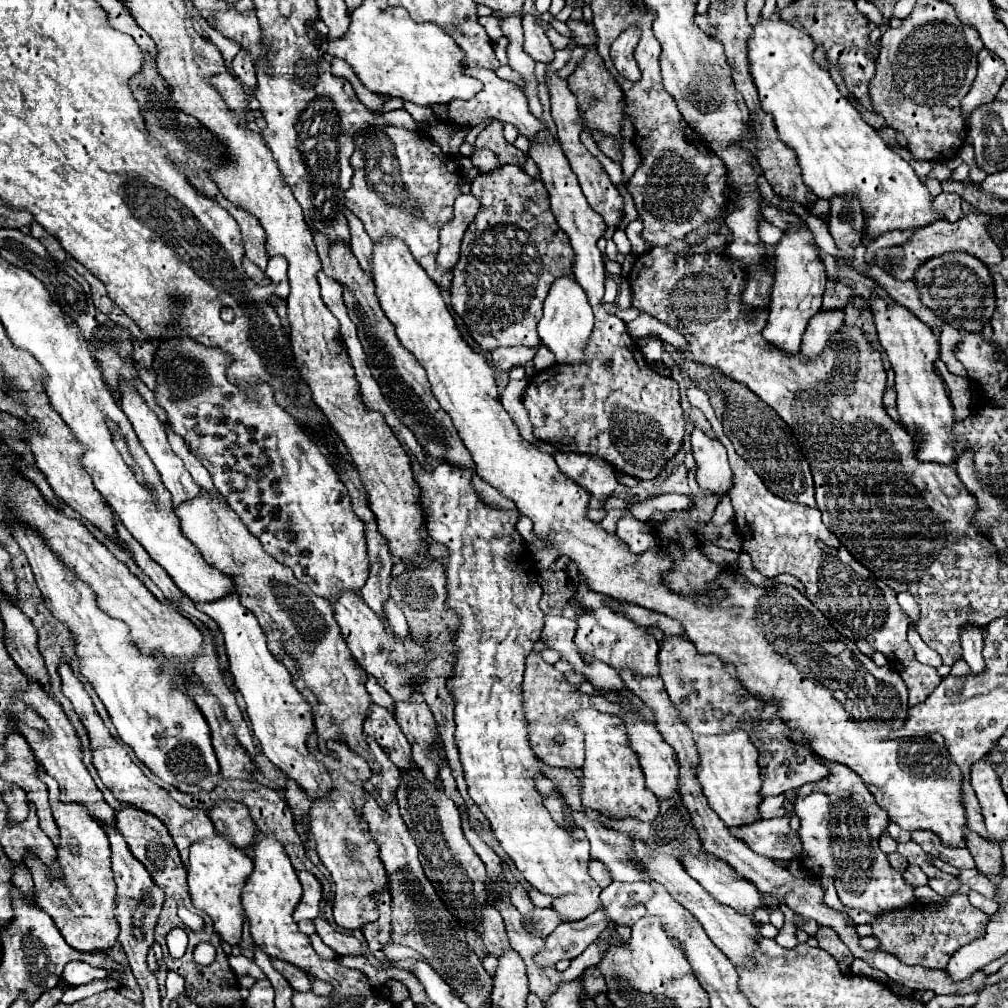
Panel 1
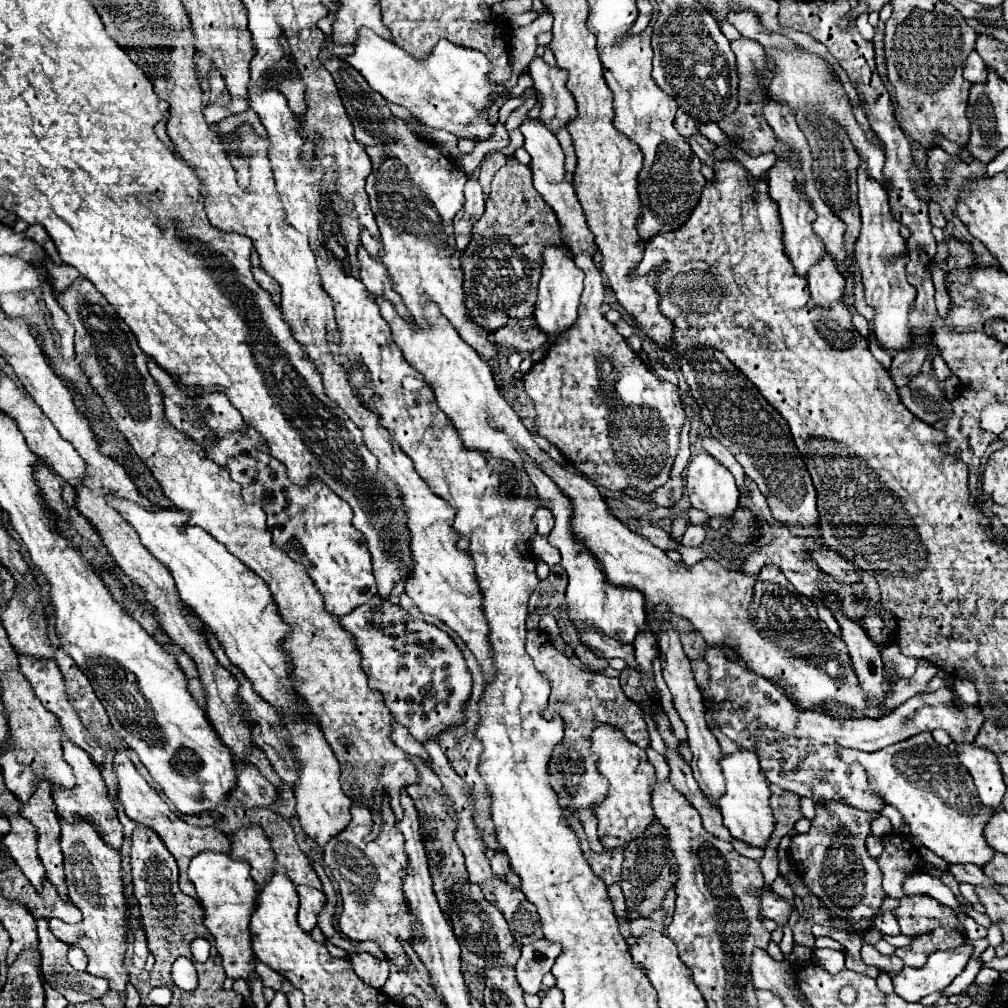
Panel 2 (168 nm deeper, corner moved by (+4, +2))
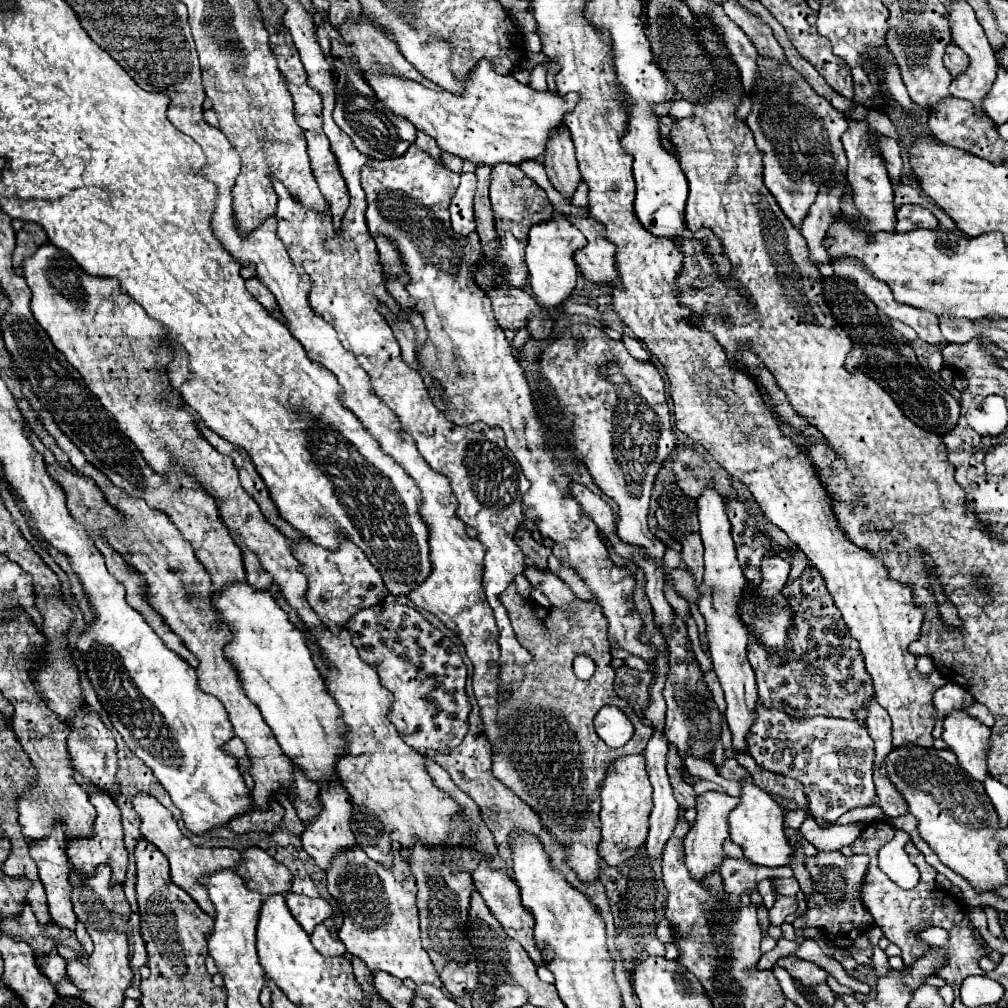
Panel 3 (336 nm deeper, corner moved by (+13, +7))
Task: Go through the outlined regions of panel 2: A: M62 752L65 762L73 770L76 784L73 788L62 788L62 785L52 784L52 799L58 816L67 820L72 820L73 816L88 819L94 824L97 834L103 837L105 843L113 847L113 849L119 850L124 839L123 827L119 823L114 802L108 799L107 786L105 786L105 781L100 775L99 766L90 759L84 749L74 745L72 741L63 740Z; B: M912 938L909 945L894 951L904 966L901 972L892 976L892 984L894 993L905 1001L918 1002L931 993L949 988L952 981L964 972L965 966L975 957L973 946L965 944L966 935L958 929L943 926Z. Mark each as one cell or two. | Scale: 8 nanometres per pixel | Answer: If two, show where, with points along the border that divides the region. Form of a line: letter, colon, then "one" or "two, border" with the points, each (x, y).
A: one
B: two, border (964, 944), (933, 952), (920, 967), (904, 966)

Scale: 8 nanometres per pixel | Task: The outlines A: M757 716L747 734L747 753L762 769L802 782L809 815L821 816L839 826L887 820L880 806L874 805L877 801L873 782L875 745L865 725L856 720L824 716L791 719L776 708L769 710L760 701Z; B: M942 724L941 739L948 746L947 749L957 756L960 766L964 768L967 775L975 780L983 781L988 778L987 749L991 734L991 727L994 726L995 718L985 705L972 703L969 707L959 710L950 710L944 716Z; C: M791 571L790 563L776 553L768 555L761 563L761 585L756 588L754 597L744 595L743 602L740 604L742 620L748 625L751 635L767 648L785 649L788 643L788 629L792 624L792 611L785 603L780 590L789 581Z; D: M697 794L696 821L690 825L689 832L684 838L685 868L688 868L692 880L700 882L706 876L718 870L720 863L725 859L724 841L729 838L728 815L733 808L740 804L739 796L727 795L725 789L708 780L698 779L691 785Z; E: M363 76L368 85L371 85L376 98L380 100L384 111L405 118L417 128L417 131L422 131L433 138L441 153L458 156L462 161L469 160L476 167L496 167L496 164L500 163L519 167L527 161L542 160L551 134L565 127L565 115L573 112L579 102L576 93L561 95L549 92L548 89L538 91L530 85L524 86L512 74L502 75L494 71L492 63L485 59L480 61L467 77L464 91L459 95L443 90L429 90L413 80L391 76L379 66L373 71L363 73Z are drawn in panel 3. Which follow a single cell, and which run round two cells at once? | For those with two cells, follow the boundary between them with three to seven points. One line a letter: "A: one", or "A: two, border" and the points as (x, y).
A: two, border (873, 805), (863, 805), (849, 809), (839, 816), (836, 822)
B: two, border (965, 708), (974, 717), (990, 727)
C: one
D: two, border (725, 793), (713, 790), (706, 791), (697, 796)
E: one

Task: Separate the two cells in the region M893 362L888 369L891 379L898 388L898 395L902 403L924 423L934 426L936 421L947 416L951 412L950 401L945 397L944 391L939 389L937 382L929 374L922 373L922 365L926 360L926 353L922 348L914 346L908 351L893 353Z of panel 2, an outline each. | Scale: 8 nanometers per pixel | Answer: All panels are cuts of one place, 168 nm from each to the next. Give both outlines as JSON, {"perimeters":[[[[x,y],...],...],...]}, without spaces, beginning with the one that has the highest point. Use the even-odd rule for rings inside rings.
{"perimeters":[[[[914,346],[911,350],[898,351],[893,354],[893,362],[888,373],[896,387],[902,388],[908,385],[912,376],[922,373],[921,369],[926,360],[926,353],[922,348]]],[[[929,374],[912,376],[908,385],[898,388],[902,403],[924,423],[934,426],[936,421],[951,412],[950,401]]]]}

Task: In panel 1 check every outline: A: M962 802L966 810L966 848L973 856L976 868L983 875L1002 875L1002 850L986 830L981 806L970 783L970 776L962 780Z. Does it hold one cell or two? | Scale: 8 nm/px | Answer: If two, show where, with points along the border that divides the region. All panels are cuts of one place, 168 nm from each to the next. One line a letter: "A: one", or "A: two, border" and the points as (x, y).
A: two, border (967, 828), (971, 828), (984, 838), (994, 841)

